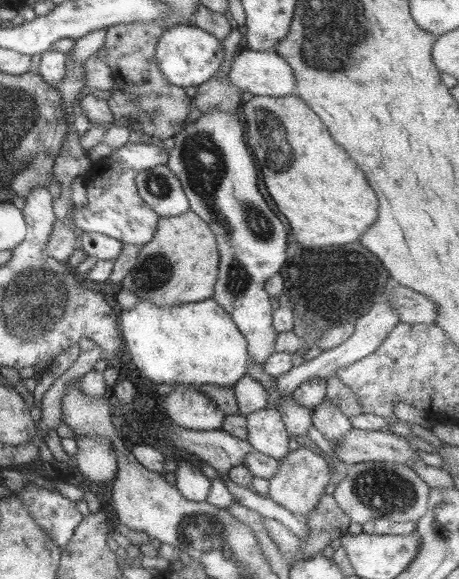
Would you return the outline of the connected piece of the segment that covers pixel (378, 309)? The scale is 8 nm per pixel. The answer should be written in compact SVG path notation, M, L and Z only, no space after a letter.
M388 300L377 302L365 316L361 316L361 318L357 320L355 332L353 332L353 335L348 340L345 340L345 342L331 349L322 350L319 356L305 361L301 365L291 368L289 372L278 376L276 379L279 394L283 396L284 394L292 393L300 384L303 384L303 381L313 377L321 377L325 380L329 377L335 377L338 368L353 364L369 356L372 352L375 352L376 348L379 348L379 345L387 339L387 336L398 323L400 323L399 316L397 312L392 309Z

